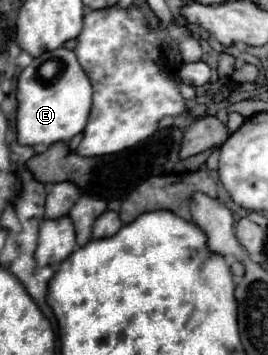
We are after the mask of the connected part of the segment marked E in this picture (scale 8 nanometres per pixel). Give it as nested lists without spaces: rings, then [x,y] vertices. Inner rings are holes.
[[[56,49],[44,53],[42,57],[34,59],[18,77],[16,85],[16,99],[18,99],[18,115],[16,115],[16,133],[20,145],[52,145],[52,143],[68,143],[74,135],[82,133],[84,123],[88,121],[88,111],[92,107],[92,85],[82,71],[74,51],[70,49]],[[46,59],[56,59],[62,63],[60,75],[52,81],[42,81],[38,77],[38,67]]]

